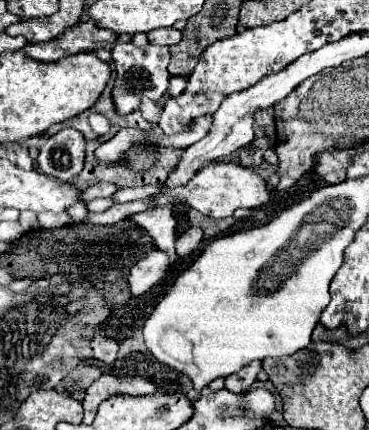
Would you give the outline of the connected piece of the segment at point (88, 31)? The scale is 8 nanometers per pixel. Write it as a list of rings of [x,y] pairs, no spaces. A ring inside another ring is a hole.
[[[86,21],[86,23],[78,23],[70,27],[60,39],[54,39],[42,45],[26,45],[24,51],[32,59],[54,63],[82,51],[96,51],[100,47],[114,45],[116,39],[118,35],[114,31],[102,29],[94,21]]]

